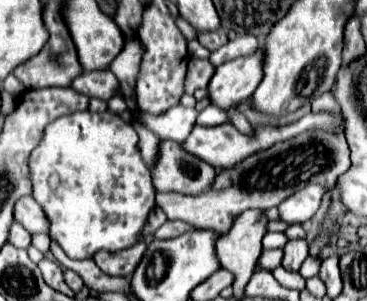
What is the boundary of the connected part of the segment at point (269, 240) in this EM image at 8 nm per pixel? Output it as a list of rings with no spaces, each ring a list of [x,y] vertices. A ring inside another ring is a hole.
[[[270,232],[264,236],[262,246],[264,248],[284,248],[284,244],[288,242],[288,238],[282,232]]]

